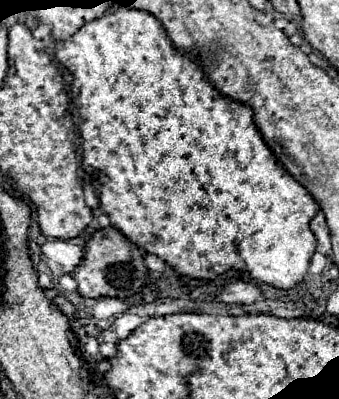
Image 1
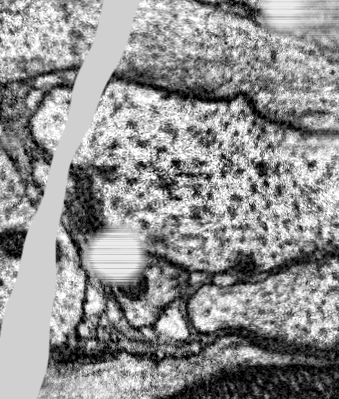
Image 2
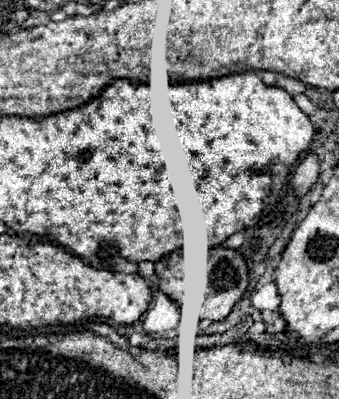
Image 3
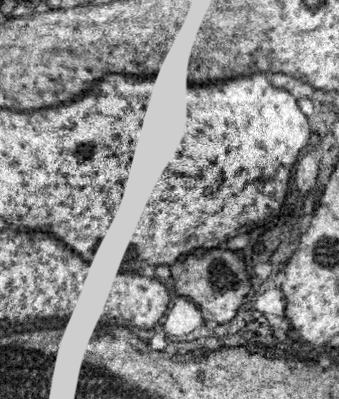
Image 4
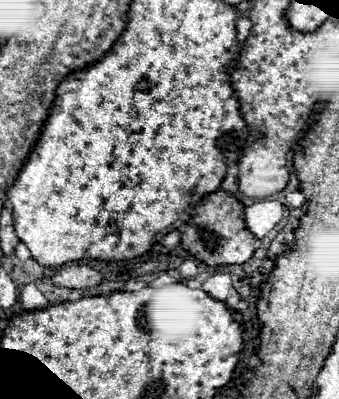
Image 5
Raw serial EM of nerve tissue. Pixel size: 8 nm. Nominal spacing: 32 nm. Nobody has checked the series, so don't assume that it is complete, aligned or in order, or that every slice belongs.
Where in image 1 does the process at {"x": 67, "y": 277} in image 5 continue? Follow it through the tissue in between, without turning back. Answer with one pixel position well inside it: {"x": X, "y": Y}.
{"x": 235, "y": 294}

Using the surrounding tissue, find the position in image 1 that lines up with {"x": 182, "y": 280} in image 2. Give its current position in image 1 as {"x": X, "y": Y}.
{"x": 105, "y": 233}

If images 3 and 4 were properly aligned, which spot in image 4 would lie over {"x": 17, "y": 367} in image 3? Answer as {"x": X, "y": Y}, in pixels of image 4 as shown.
{"x": 13, "y": 364}

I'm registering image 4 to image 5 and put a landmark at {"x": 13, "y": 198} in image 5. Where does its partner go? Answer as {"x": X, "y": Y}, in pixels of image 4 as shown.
{"x": 261, "y": 78}

